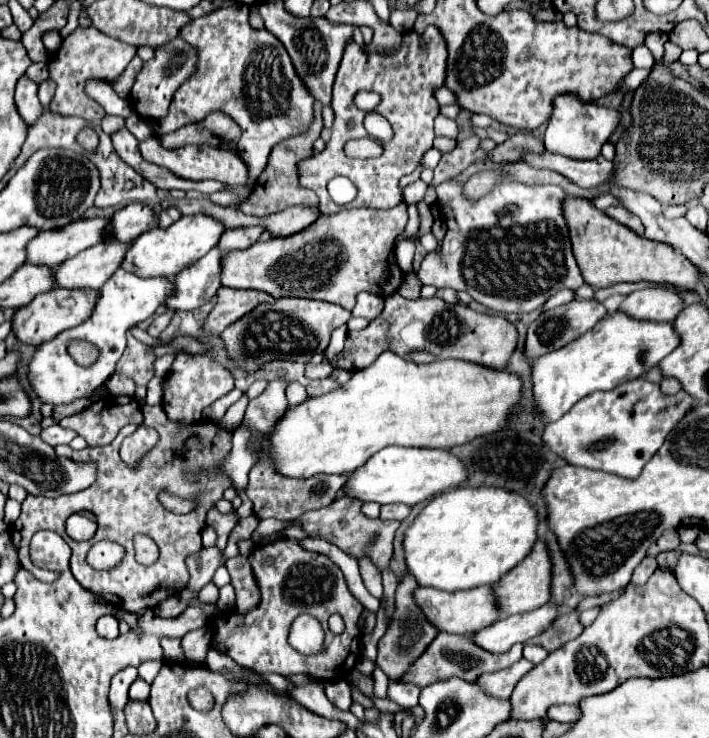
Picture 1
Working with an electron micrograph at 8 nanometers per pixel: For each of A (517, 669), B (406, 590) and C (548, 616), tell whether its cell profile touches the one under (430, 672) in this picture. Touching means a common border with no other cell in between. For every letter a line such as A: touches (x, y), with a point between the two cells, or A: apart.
A: touches (499, 670)
B: touches (420, 656)
C: touches (490, 650)

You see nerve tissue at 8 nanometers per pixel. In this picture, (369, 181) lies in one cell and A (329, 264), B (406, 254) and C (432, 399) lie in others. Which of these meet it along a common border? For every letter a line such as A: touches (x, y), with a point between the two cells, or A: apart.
A: touches (362, 207)
B: apart
C: apart

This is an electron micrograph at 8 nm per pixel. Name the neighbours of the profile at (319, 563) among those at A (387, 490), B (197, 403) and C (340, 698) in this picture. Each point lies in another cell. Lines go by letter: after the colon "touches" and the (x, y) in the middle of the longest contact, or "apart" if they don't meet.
A: apart
B: apart
C: touches (335, 679)

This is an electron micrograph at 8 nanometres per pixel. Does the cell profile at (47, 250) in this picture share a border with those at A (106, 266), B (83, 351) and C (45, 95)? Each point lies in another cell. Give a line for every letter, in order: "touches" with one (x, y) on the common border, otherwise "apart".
A: touches (81, 251)
B: apart
C: apart

